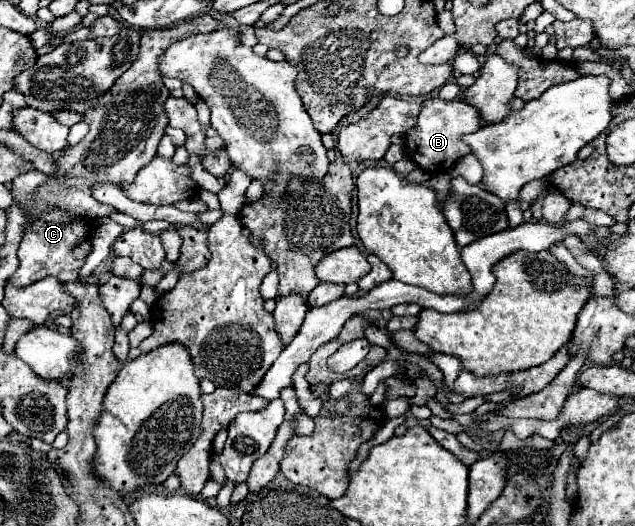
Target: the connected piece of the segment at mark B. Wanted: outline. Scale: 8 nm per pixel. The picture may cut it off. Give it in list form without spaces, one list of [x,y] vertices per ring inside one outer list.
[[[426,98],[422,102],[422,112],[418,114],[418,124],[406,132],[406,154],[412,158],[422,170],[428,172],[448,172],[450,166],[456,164],[462,156],[470,152],[470,146],[462,140],[464,134],[482,128],[482,118],[478,108],[470,106],[462,100],[440,100],[440,98]]]

